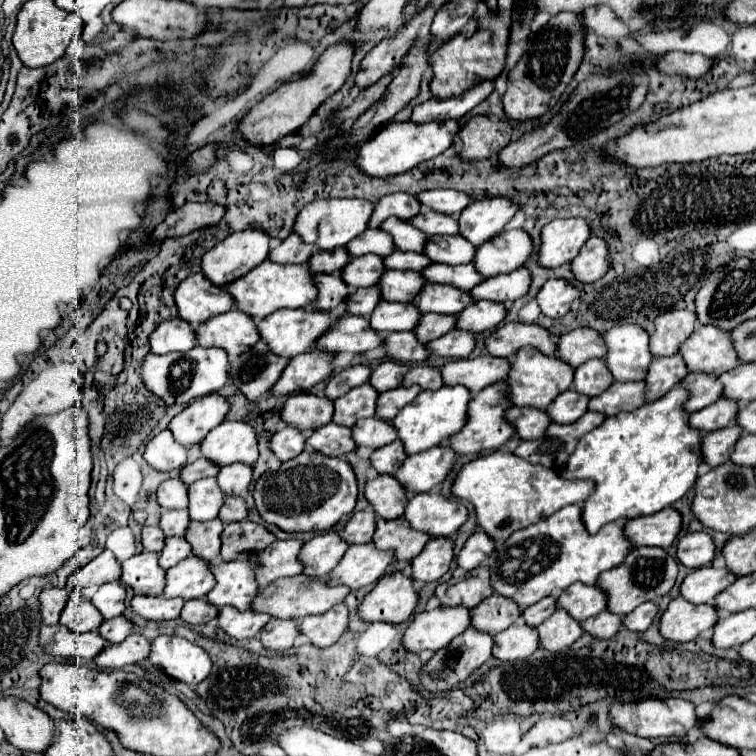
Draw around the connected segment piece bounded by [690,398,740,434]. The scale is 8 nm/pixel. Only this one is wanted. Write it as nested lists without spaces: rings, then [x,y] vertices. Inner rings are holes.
[[[720,398],[720,402],[714,402],[708,408],[690,414],[690,424],[696,426],[702,434],[720,430],[732,424],[736,410],[740,410],[738,402],[728,402],[728,398]]]

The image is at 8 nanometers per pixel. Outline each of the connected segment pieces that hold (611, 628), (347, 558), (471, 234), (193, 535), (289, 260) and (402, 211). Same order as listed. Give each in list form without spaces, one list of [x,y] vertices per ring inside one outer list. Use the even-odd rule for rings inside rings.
[[[604,610],[598,616],[588,618],[586,622],[582,622],[582,628],[584,628],[584,632],[588,632],[592,636],[612,638],[622,628],[622,616],[620,614],[612,614],[610,610]]]
[[[372,542],[350,546],[340,564],[328,574],[328,584],[346,584],[352,590],[378,582],[392,564],[392,550],[376,550]]]
[[[484,198],[470,202],[460,214],[460,236],[474,246],[488,242],[488,238],[500,234],[506,224],[520,210],[520,204],[508,198]]]
[[[220,518],[208,522],[190,522],[186,530],[186,540],[192,546],[192,554],[208,562],[216,562],[220,556],[222,530],[224,530],[224,522]]]
[[[292,234],[272,250],[270,260],[278,264],[306,264],[314,252],[318,252],[316,246],[308,246],[306,242],[300,242],[298,234]]]
[[[388,194],[380,198],[374,204],[374,214],[370,218],[370,228],[380,228],[382,222],[390,216],[396,216],[400,220],[410,220],[416,214],[420,214],[420,202],[416,196],[410,194]]]

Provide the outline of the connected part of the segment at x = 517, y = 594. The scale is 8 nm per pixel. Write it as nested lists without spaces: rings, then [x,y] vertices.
[[[572,504],[538,524],[518,530],[512,538],[496,542],[496,550],[488,558],[494,592],[512,598],[520,608],[526,608],[556,590],[566,590],[566,586],[574,582],[596,584],[596,578],[602,572],[620,566],[624,554],[632,550],[632,544],[628,544],[624,534],[626,522],[628,518],[610,522],[592,536],[582,522],[582,506]]]

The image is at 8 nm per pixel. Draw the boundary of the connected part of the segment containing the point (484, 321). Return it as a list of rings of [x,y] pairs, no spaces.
[[[480,300],[480,302],[468,306],[466,310],[462,310],[458,314],[456,328],[470,330],[470,332],[478,334],[478,332],[492,330],[492,328],[500,326],[500,322],[506,318],[506,314],[508,314],[508,306],[506,304]]]

